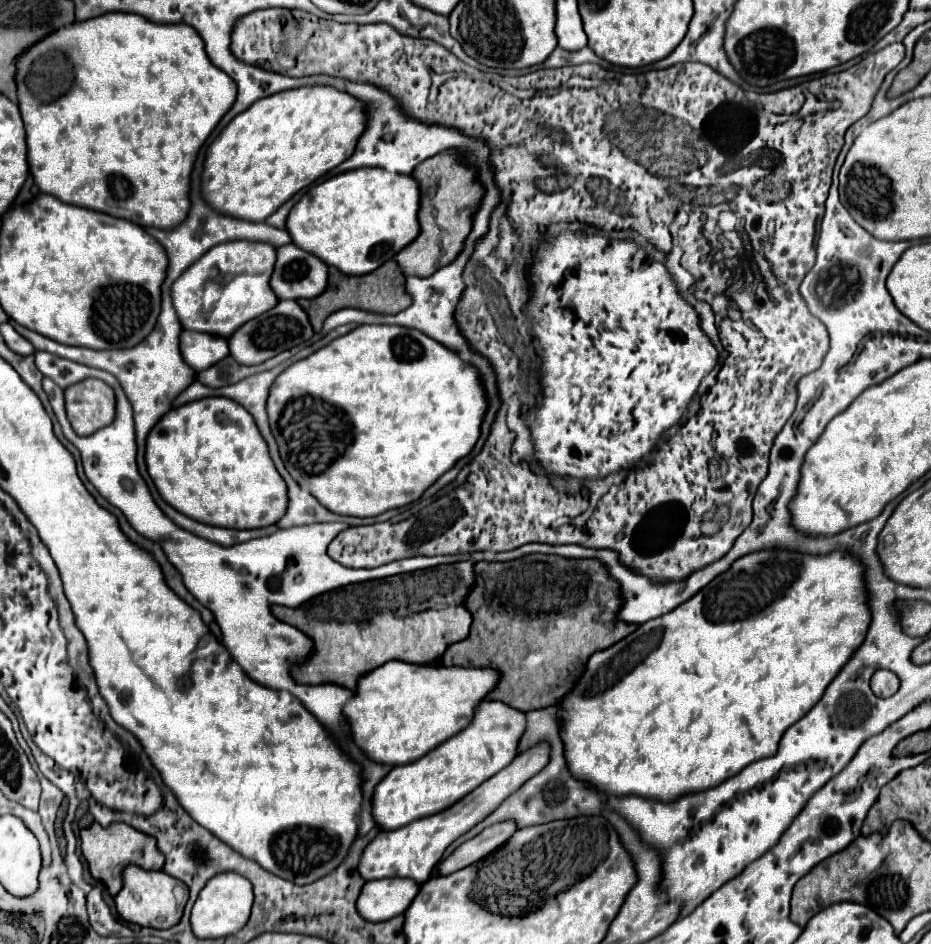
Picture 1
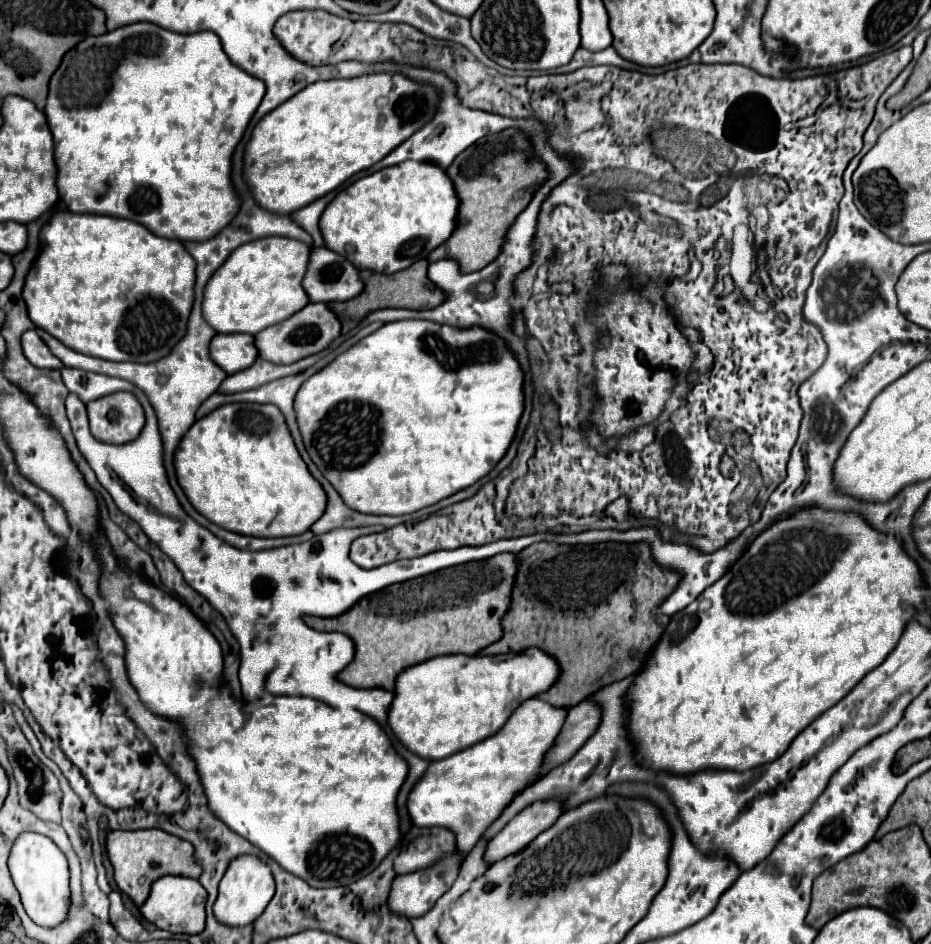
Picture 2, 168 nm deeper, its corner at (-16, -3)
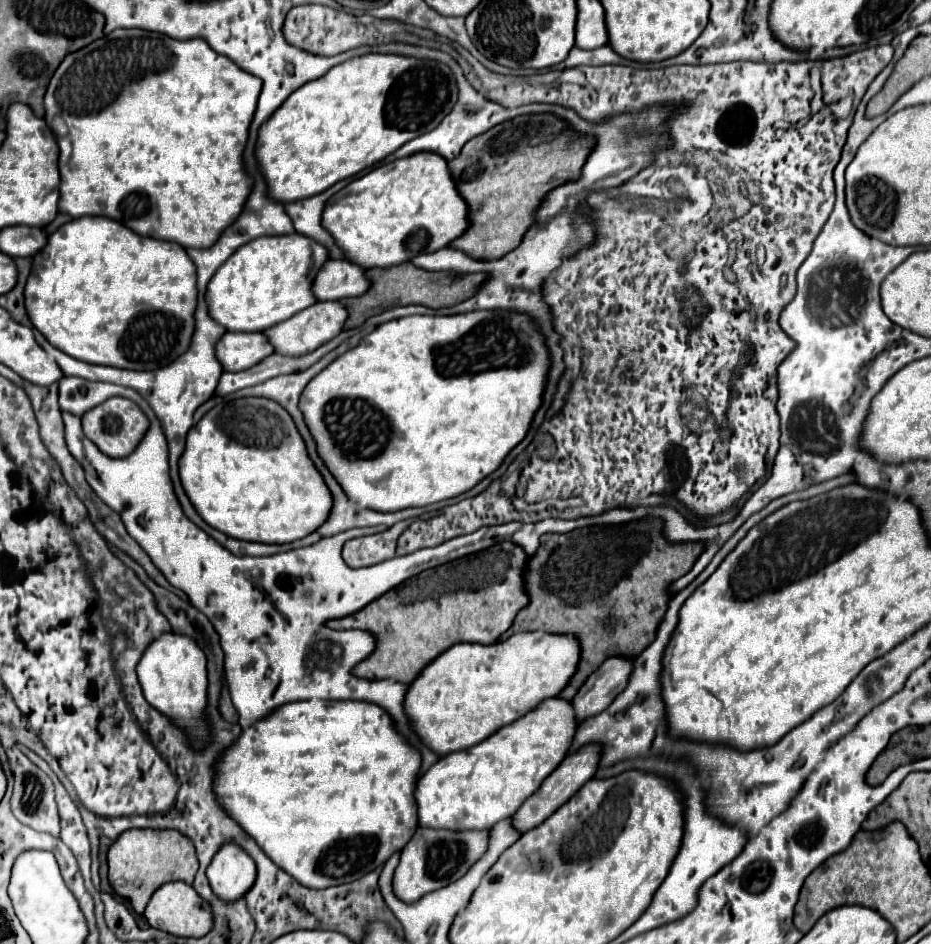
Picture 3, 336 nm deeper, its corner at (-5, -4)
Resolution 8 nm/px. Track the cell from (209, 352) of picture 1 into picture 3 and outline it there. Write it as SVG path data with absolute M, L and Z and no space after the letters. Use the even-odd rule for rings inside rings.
M225 332L215 344L215 356L225 372L241 372L261 362L273 352L273 346L261 332Z

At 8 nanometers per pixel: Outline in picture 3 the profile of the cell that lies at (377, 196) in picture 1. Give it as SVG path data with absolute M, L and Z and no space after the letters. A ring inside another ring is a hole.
M417 152L353 180L329 198L321 222L337 238L345 258L363 270L389 268L417 254L437 252L469 226L467 204L451 180L447 160L433 152Z

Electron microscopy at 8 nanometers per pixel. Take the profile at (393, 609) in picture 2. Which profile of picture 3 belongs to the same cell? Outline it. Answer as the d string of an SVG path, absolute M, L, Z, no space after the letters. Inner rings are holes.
M511 542L495 544L483 552L425 570L405 580L403 584L407 584L407 588L401 584L361 608L357 614L329 620L325 626L331 630L367 630L375 636L375 650L351 670L353 676L367 680L393 678L401 684L411 684L433 658L453 644L493 644L511 628L517 612L527 604L521 580L525 564L527 554L519 546L513 546Z

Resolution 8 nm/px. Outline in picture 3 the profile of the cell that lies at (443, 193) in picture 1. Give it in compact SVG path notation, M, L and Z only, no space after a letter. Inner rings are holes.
M551 114L519 116L509 122L497 124L491 130L469 140L463 146L461 154L449 162L449 172L455 178L457 190L469 206L469 228L453 244L459 244L459 248L475 260L497 260L507 252L511 252L513 248L517 248L523 234L533 224L533 212L539 206L539 202L551 188L579 178L581 166L591 146L593 146L591 138L583 138L571 132L563 120Z

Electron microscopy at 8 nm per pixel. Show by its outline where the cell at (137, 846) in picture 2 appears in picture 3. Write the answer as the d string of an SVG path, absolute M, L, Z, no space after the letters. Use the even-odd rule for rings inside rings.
M125 830L107 852L109 862L109 882L113 890L127 898L137 914L145 910L151 894L173 880L183 880L187 884L193 882L195 872L199 868L195 848L189 838L181 836L175 830Z

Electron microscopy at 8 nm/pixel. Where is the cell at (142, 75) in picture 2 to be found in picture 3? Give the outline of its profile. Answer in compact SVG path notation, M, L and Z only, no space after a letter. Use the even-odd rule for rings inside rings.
M119 28L113 30L111 34L99 38L97 42L91 42L89 46L67 54L59 68L55 70L43 104L45 104L45 122L53 128L55 140L59 146L59 174L61 174L61 200L59 200L59 212L69 214L71 218L79 216L107 216L113 218L139 236L149 236L149 238L159 238L159 240L169 240L177 242L183 248L209 248L219 234L241 214L243 204L251 192L253 180L243 172L243 160L241 154L245 150L247 142L247 130L257 106L257 98L261 92L261 78L241 70L237 64L229 62L229 58L213 52L209 44L201 38L193 40L173 40L165 34L157 32L147 32L139 28Z

